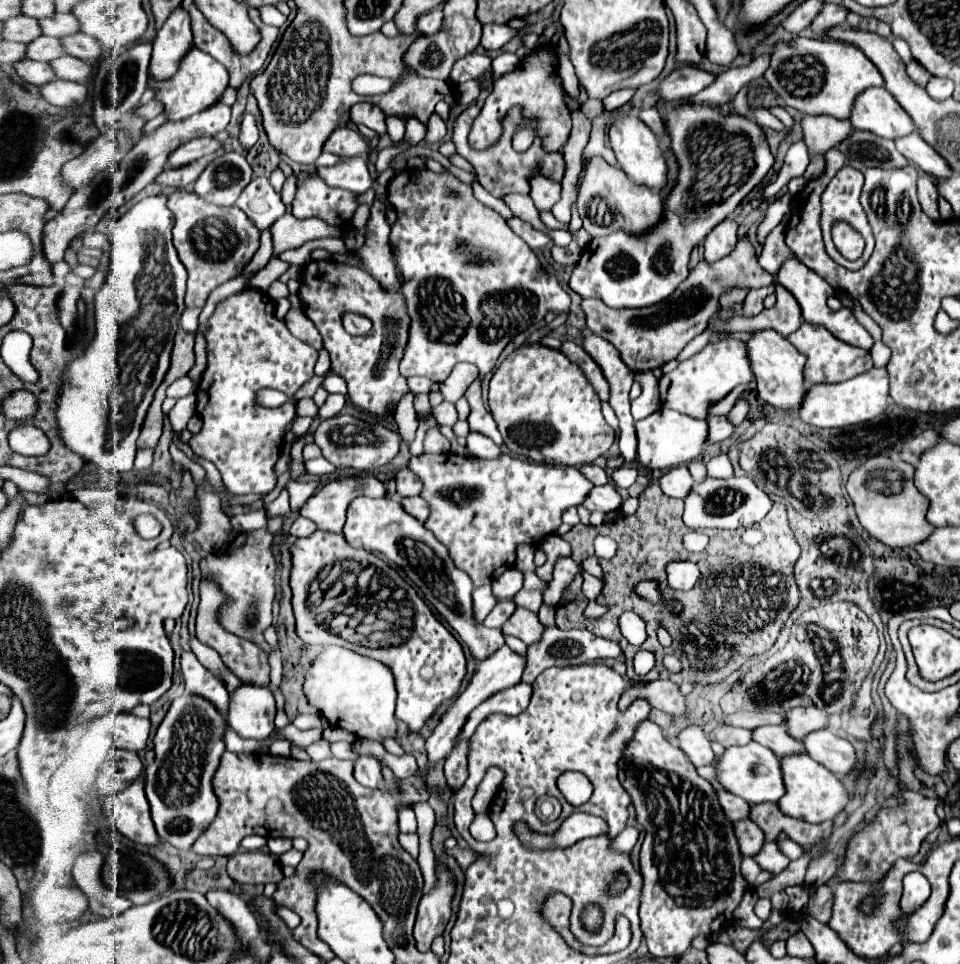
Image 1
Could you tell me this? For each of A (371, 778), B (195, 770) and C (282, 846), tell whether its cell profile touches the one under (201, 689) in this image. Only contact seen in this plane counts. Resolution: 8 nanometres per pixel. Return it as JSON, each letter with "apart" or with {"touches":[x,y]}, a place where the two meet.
{"A":"apart","B":{"touches":[206,701]},"C":"apart"}

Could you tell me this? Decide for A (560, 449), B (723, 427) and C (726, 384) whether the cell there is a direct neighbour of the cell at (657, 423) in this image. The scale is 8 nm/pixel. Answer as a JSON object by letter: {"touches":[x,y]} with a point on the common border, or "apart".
{"A":"apart","B":{"touches":[707,434]},"C":{"touches":[683,413]}}

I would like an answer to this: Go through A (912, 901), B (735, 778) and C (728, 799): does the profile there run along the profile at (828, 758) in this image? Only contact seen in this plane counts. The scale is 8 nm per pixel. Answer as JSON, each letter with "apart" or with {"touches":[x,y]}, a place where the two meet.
{"A":"apart","B":"apart","C":"apart"}

